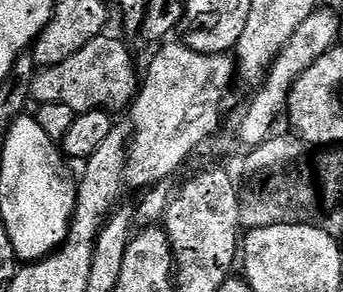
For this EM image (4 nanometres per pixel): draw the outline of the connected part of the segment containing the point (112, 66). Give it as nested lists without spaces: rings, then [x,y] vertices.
[[[102,34],[96,39],[92,39],[87,47],[82,47],[72,58],[66,59],[64,63],[57,64],[50,69],[39,70],[31,85],[31,98],[41,105],[48,103],[64,103],[66,107],[71,107],[74,113],[93,113],[99,111],[125,110],[133,104],[140,88],[140,77],[136,75],[136,69],[132,57],[127,47],[118,39],[110,37],[109,34]]]

